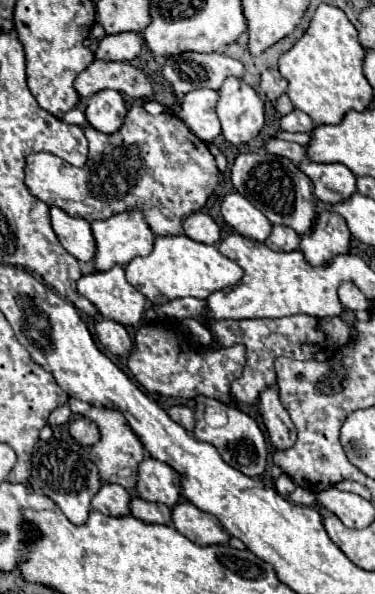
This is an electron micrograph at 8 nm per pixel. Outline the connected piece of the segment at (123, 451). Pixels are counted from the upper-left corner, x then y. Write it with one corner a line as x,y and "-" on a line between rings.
70,399
68,405
74,413
84,415
90,421
94,421
100,429
100,441
96,445
92,445
90,455
92,455
92,461
96,463
96,467
100,469
102,481
120,483
128,491
134,489
136,477
138,477
138,465
144,459
144,445
140,443
138,435
128,427
128,421
124,419
124,415
116,409
110,409
110,407
92,407
88,403
80,403
80,401
74,401
74,399

